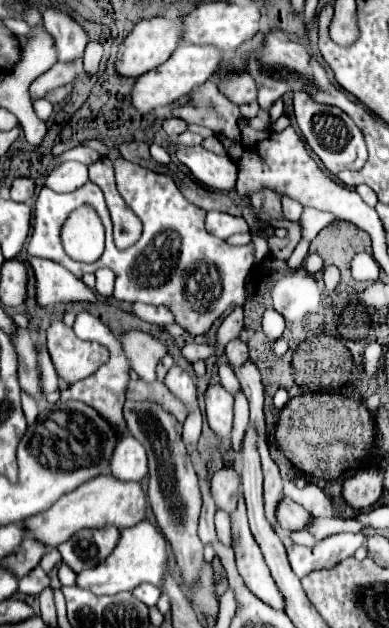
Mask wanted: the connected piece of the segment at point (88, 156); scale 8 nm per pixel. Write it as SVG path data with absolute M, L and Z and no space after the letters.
M78 146L68 150L68 152L64 152L60 158L58 158L58 164L62 164L62 162L66 162L66 160L80 160L80 162L84 162L87 166L93 164L101 159L101 155L86 146Z

